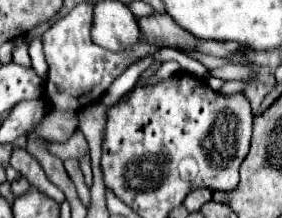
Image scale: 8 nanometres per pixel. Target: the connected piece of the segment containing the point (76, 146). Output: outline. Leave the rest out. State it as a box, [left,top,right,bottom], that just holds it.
[49,131,89,161]

